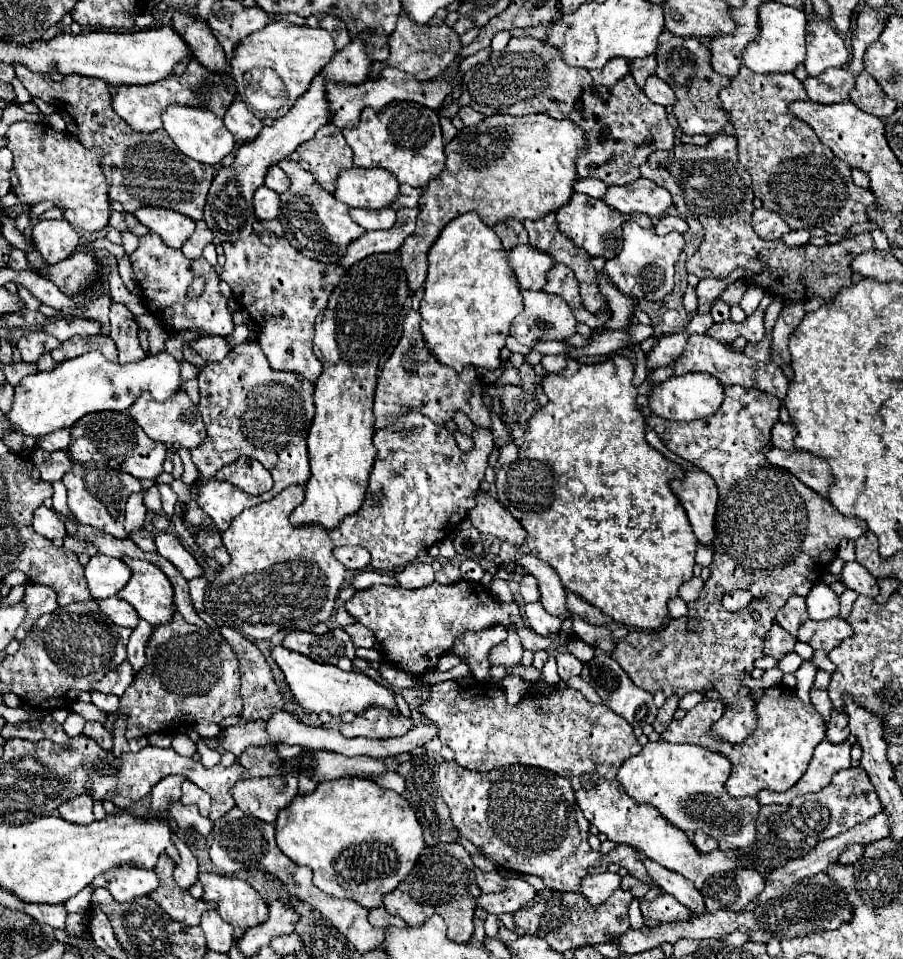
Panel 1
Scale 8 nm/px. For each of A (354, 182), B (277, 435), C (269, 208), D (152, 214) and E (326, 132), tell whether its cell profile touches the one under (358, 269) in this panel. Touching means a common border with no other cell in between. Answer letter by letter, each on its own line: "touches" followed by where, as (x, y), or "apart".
A: apart
B: touches (307, 435)
C: apart
D: apart
E: apart

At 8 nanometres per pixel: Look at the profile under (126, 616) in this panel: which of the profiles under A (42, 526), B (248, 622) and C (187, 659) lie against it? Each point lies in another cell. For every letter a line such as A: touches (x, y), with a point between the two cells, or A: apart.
A: apart
B: apart
C: apart

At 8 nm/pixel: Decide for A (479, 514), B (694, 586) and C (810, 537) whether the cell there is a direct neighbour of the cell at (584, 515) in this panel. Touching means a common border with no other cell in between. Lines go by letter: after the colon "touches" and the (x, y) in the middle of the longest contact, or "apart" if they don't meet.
A: touches (511, 515)
B: touches (683, 583)
C: touches (650, 630)

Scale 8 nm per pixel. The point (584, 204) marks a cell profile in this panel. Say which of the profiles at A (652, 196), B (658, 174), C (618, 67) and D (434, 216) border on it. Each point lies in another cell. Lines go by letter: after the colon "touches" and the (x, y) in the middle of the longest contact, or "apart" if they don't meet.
A: touches (622, 211)
B: apart
C: apart
D: touches (565, 204)

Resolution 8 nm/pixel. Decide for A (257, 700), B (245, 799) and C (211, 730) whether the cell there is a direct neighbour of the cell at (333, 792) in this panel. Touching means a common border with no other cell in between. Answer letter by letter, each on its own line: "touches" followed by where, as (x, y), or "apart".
A: apart
B: touches (284, 807)
C: apart

